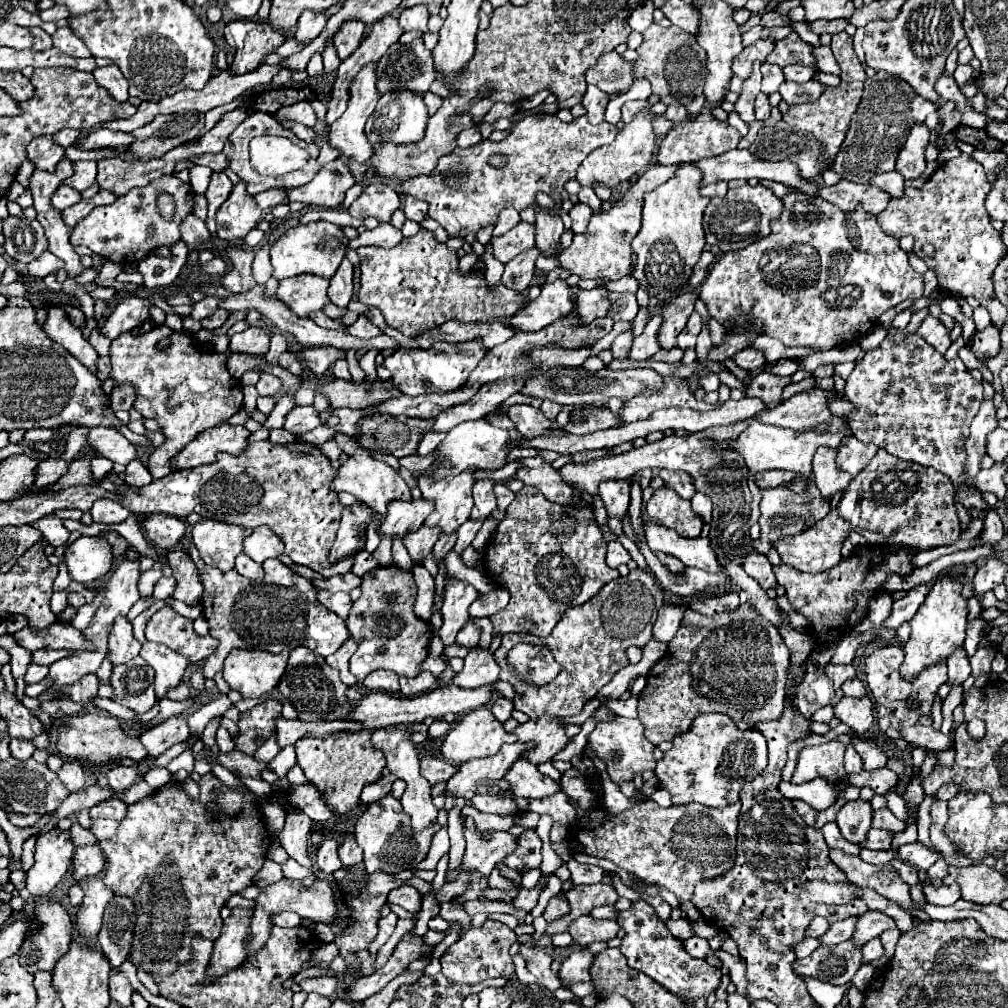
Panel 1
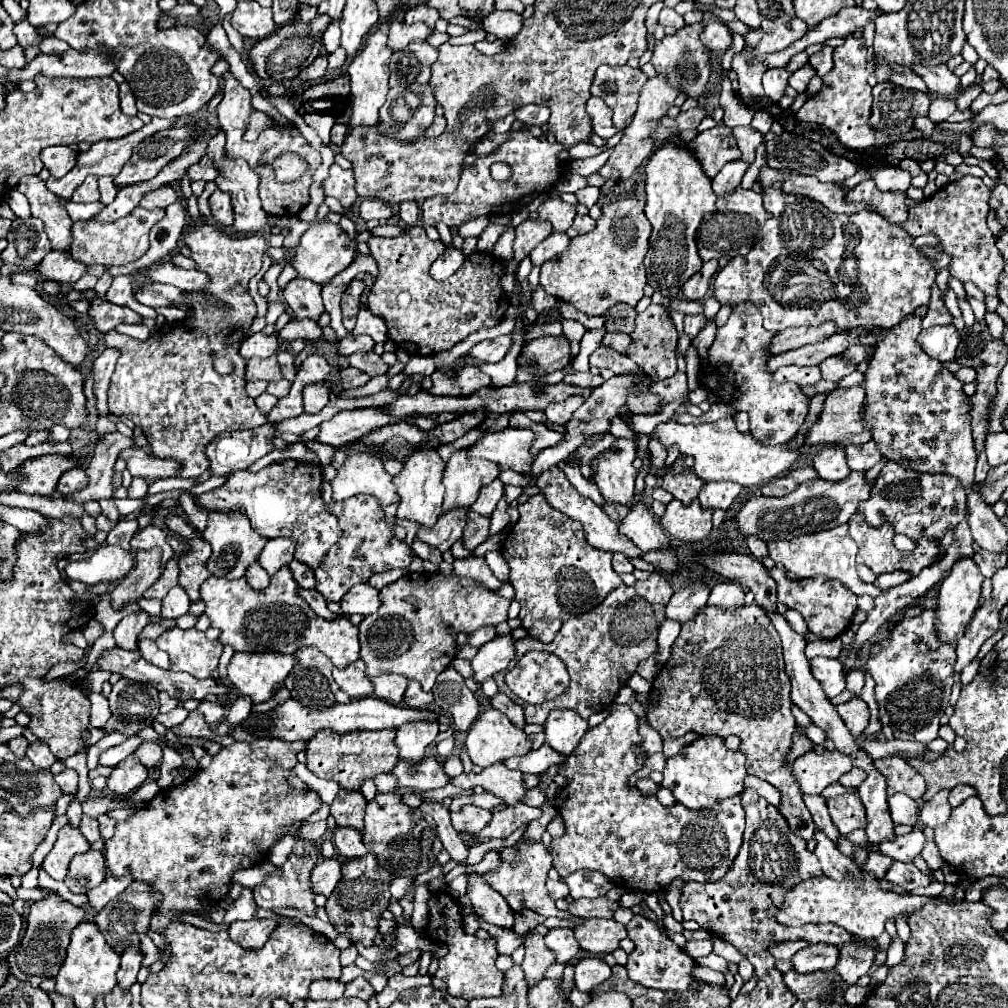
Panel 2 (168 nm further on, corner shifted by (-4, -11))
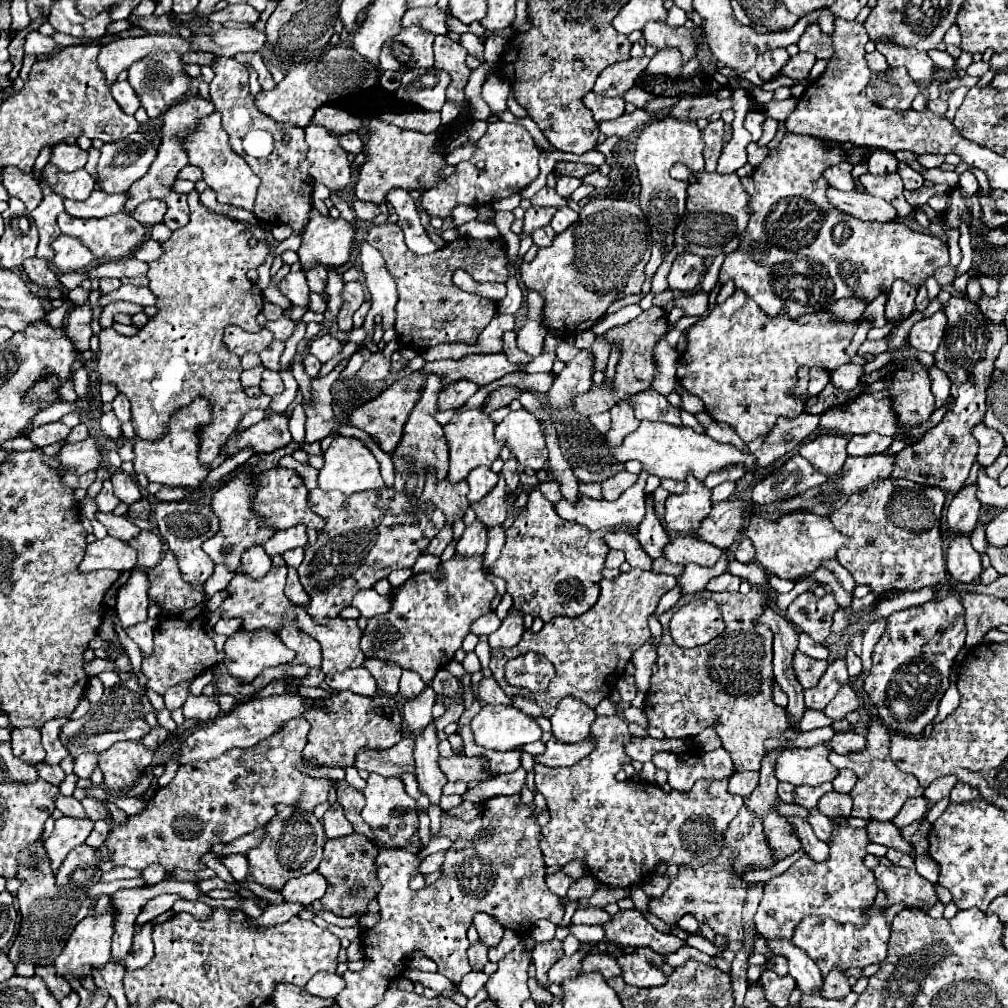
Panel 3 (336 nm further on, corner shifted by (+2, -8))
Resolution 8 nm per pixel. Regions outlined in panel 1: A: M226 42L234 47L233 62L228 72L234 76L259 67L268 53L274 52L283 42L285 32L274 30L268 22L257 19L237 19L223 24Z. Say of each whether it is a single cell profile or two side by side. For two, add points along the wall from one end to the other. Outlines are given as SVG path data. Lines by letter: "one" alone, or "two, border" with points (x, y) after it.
A: one

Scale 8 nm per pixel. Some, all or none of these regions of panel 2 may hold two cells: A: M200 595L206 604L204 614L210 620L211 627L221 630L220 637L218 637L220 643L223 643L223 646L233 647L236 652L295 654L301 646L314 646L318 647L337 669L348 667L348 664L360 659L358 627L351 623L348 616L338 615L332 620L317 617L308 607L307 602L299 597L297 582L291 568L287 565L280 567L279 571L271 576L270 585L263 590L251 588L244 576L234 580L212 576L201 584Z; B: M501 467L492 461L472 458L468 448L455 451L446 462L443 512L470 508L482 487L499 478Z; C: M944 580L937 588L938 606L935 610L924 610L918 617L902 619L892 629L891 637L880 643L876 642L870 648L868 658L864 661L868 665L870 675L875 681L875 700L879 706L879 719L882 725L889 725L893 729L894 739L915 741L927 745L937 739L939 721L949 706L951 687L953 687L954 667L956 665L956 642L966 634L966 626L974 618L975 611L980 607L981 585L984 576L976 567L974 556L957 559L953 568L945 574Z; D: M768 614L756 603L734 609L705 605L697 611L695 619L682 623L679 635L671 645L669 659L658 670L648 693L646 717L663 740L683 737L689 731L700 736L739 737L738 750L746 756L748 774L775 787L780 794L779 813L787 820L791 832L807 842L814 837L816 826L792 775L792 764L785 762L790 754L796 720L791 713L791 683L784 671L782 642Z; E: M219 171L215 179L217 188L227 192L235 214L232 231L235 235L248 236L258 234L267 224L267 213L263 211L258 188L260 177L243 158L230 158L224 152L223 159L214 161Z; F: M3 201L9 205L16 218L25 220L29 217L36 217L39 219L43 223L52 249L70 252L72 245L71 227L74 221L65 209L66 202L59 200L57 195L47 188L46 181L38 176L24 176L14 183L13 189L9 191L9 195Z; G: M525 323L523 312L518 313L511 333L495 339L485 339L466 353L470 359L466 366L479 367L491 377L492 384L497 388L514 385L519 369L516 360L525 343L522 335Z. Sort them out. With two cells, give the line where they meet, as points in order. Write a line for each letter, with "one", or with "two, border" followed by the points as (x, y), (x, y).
A: one
B: one
C: two, border (936, 611), (935, 635), (941, 641), (950, 642), (954, 645)
D: one
E: one
F: two, border (13, 188), (18, 190), (27, 199), (32, 216)
G: two, border (511, 332), (512, 343), (505, 355), (496, 362), (481, 362), (477, 366)

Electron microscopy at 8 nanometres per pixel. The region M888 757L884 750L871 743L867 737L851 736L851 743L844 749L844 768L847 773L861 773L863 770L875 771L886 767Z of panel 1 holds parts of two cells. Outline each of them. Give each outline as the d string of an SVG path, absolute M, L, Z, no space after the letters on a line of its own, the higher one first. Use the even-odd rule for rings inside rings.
M851 736L851 743L863 760L864 770L875 771L876 768L886 767L888 757L884 750L871 743L867 737Z
M852 743L845 746L844 749L844 768L849 774L861 773L864 770L863 760L860 759Z

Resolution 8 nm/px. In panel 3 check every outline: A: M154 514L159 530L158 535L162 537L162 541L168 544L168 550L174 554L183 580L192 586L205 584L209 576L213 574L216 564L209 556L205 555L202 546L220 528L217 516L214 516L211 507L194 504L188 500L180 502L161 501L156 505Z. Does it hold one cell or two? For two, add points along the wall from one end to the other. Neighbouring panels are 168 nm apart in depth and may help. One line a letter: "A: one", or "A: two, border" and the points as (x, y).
A: one

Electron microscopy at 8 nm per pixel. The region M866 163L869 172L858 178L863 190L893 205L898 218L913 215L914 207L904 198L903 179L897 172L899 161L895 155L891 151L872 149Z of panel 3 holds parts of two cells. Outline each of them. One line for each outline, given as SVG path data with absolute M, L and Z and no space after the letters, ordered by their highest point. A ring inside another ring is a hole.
M872 149L872 154L867 156L867 166L870 174L883 176L897 172L899 161L891 151Z
M898 172L883 176L874 176L874 174L867 173L861 175L858 182L870 196L882 198L893 205L898 218L907 218L913 215L914 207L910 206L904 198L903 179Z

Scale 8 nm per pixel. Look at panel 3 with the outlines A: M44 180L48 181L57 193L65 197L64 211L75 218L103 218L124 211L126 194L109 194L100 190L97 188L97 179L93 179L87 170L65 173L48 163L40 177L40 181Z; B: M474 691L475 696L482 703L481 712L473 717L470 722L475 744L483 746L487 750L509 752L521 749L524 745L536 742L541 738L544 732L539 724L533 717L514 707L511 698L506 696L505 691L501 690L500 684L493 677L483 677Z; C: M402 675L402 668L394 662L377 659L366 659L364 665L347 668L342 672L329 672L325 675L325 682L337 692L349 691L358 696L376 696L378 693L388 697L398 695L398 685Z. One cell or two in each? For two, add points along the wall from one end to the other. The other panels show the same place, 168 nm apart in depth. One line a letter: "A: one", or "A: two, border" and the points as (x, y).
A: two, border (96, 187), (85, 199), (66, 199)
B: two, border (482, 704), (508, 704), (513, 706)
C: two, border (364, 664), (375, 681), (378, 692)

